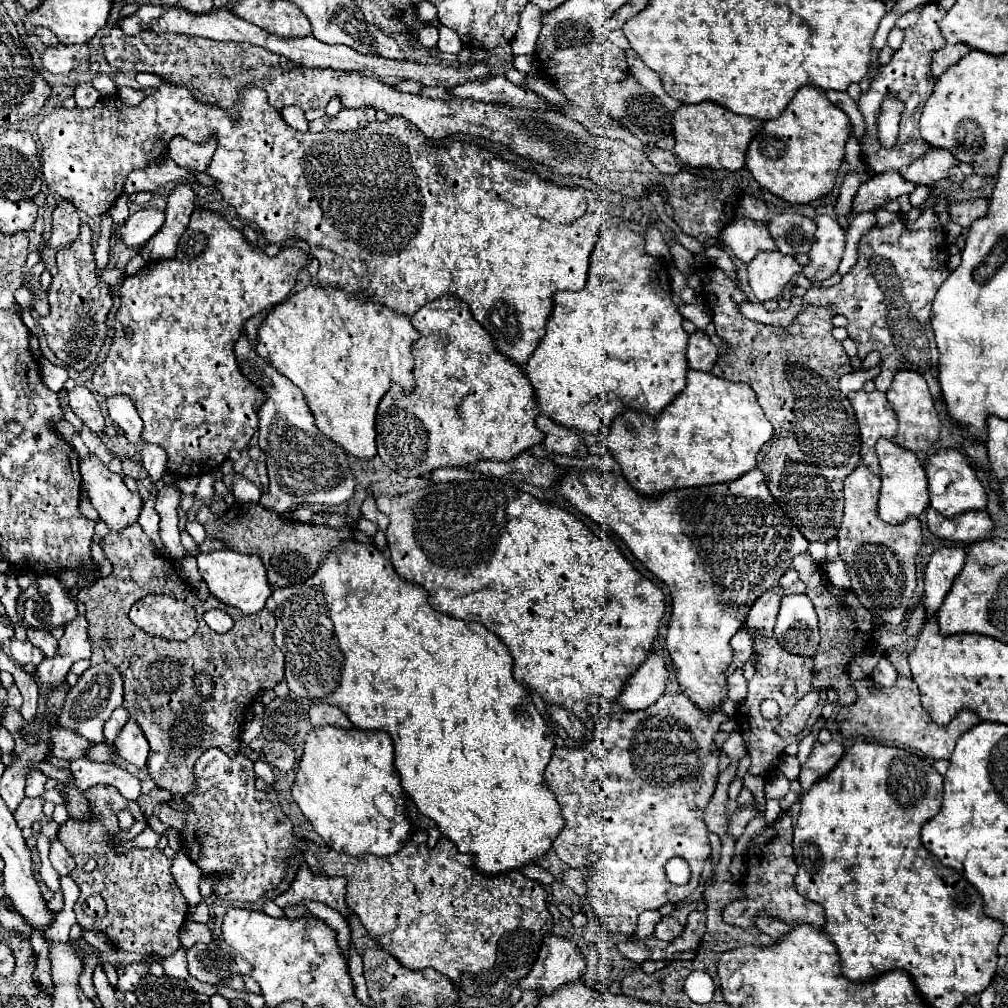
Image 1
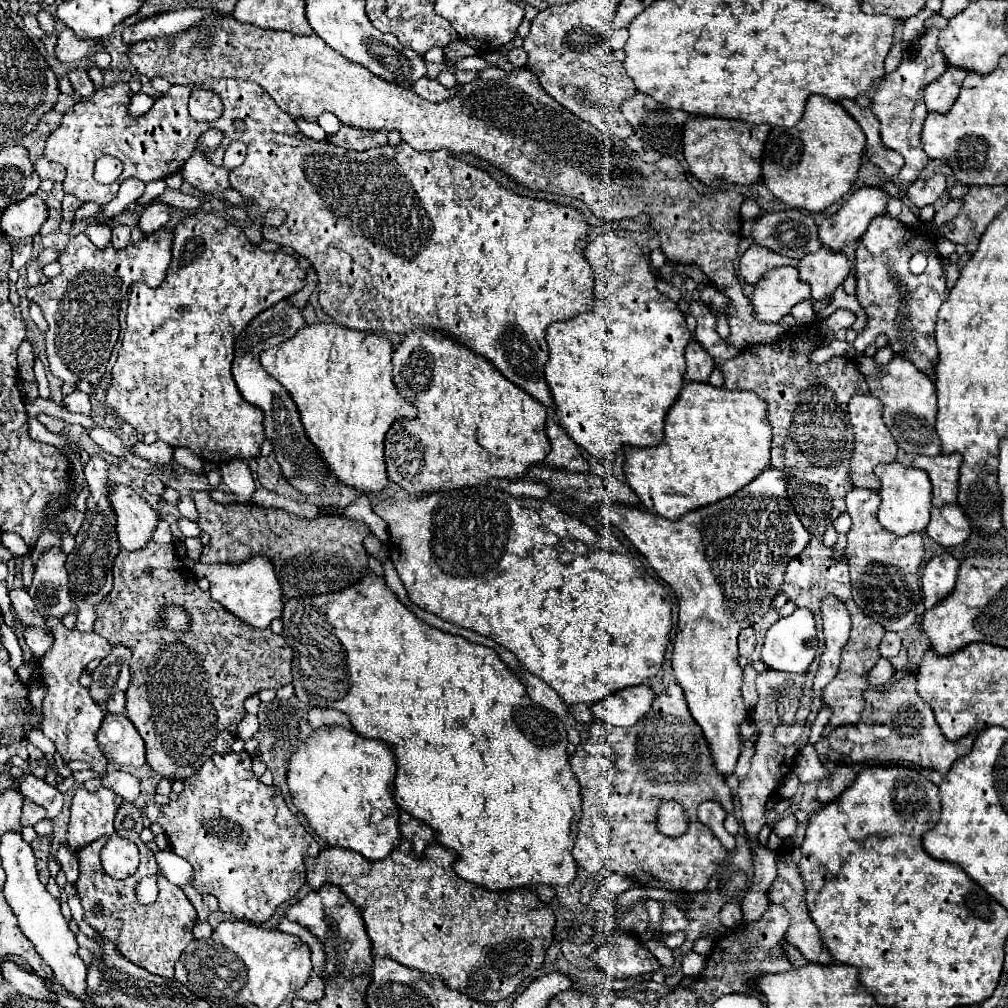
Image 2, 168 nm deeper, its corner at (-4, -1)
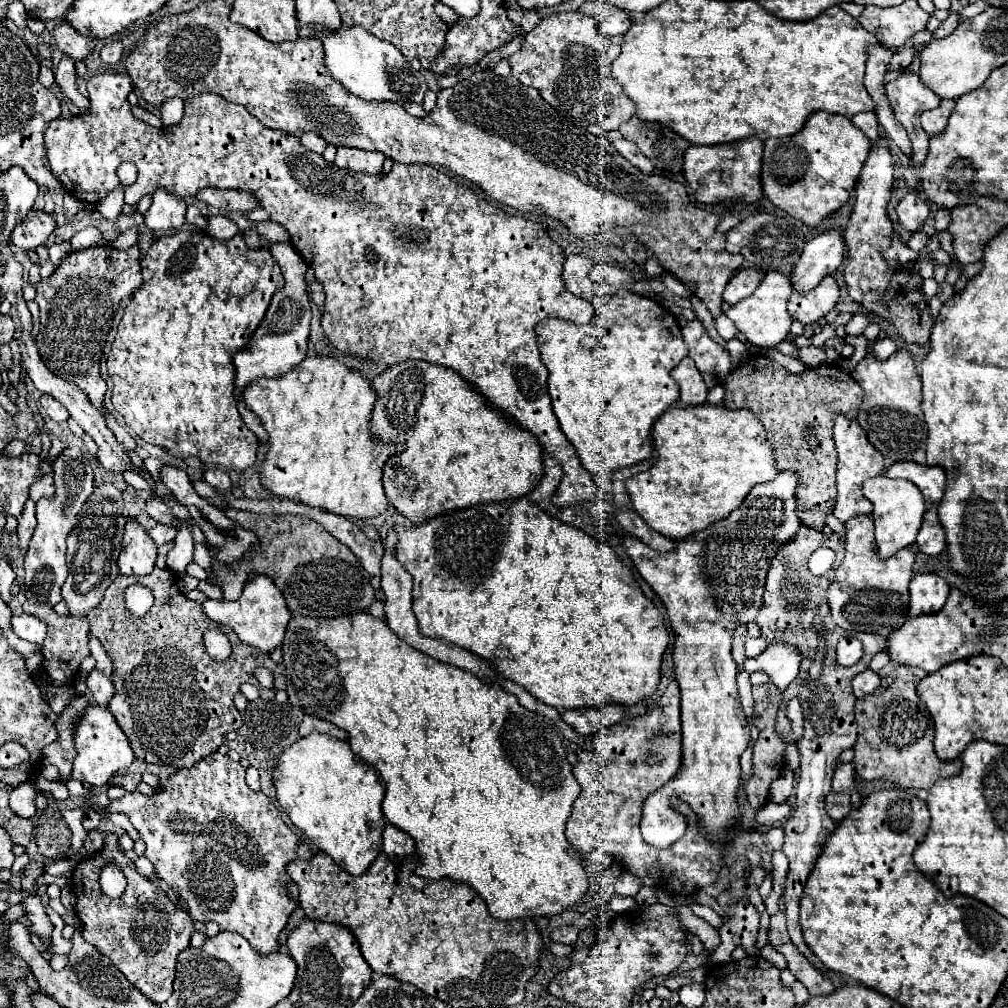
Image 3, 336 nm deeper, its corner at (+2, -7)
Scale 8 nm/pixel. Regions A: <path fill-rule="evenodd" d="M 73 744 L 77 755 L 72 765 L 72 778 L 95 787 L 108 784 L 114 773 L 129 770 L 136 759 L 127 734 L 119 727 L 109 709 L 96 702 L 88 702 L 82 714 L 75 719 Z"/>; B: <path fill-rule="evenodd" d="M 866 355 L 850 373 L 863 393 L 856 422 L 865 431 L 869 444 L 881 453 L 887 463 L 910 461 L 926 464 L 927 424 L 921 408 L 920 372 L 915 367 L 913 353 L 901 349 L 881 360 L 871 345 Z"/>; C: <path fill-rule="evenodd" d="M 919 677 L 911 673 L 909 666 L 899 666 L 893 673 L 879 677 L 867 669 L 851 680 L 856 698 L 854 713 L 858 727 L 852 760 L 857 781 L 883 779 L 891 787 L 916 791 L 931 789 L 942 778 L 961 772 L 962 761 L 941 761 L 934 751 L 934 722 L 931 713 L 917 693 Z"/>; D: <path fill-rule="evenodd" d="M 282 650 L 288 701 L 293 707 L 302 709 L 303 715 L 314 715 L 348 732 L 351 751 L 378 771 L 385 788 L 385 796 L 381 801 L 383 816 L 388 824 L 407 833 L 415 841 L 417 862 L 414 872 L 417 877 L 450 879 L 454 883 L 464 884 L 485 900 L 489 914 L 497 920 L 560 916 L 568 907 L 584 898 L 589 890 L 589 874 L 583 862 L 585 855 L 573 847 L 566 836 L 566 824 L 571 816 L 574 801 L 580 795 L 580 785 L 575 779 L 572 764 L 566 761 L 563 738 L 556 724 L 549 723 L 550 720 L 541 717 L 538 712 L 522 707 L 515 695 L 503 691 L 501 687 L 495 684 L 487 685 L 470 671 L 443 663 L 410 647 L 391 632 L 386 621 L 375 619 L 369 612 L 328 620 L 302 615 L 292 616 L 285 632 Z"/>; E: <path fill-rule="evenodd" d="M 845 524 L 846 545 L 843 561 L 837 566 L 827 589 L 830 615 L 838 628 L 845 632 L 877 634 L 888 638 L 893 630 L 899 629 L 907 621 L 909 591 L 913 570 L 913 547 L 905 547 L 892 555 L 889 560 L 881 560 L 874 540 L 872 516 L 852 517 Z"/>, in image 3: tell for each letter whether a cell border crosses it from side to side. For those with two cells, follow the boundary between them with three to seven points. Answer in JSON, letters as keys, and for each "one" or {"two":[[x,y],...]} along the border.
{"A":"one","B":"one","C":{"two":[[880,677],[879,686],[874,692],[856,699]]},"D":"one","E":"one"}

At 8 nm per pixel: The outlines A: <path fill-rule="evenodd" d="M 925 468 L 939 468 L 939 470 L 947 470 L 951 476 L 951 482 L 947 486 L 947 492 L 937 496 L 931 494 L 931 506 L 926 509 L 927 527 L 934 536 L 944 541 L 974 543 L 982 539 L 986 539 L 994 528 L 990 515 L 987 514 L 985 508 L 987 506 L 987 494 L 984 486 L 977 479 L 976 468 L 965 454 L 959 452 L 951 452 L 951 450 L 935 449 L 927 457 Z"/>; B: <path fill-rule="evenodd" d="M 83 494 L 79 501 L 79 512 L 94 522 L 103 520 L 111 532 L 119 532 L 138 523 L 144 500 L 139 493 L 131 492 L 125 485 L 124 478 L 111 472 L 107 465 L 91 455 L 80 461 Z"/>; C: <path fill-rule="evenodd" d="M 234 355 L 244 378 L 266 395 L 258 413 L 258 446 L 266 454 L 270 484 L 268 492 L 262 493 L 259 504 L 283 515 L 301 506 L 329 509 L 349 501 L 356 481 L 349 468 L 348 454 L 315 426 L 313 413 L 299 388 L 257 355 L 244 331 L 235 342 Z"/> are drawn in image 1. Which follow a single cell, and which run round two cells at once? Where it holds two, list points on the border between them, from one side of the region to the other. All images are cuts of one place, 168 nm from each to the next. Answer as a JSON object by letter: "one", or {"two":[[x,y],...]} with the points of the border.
{"A":{"two":[[933,508],[947,517],[952,517],[969,509],[982,509],[984,511]]},"B":{"two":[[83,493],[90,500],[91,506],[97,512],[99,520]]},"C":"one"}

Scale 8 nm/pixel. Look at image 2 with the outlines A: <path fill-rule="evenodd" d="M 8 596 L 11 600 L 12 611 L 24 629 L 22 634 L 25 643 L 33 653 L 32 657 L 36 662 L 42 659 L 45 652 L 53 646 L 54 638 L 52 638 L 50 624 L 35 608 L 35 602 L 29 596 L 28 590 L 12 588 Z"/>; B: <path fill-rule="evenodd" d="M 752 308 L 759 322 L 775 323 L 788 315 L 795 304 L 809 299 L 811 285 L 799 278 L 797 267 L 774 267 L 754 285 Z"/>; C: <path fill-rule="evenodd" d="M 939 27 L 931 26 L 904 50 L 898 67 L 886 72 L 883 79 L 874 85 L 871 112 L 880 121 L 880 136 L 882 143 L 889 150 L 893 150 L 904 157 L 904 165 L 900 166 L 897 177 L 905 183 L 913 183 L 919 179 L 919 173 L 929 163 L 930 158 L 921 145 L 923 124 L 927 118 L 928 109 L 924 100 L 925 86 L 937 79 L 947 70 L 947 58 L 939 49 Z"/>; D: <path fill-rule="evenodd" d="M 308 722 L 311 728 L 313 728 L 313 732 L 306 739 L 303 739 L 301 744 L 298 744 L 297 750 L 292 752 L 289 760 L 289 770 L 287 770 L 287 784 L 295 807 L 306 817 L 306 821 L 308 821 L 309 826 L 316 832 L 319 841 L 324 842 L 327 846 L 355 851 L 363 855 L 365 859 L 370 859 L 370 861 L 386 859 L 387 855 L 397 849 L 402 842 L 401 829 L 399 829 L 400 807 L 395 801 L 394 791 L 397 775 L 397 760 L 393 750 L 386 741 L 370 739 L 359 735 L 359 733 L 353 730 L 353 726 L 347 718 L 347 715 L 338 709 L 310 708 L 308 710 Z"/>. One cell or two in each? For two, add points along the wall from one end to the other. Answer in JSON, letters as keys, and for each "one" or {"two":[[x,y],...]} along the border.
{"A":{"two":[[24,629],[35,627],[51,634]]},"B":"one","C":"one","D":{"two":[[313,730],[323,725],[331,724],[340,725],[352,730]]}}

